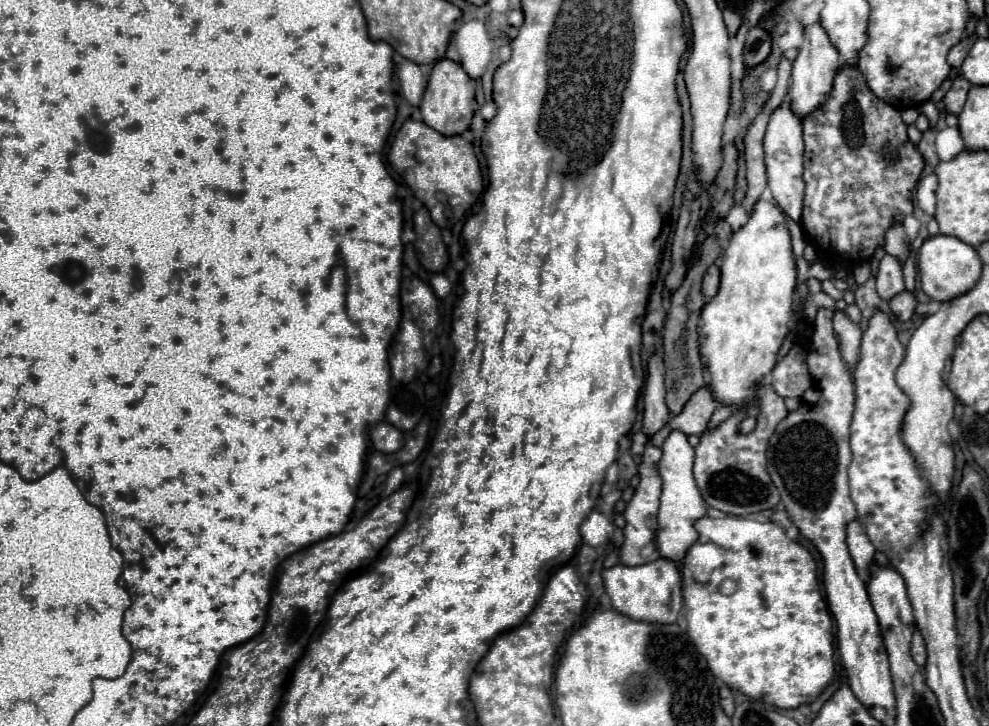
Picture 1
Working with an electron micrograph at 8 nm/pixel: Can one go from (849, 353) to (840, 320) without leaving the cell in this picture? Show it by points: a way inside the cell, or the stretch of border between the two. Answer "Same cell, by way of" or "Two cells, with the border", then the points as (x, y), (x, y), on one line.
Same cell, by way of (852, 335)

